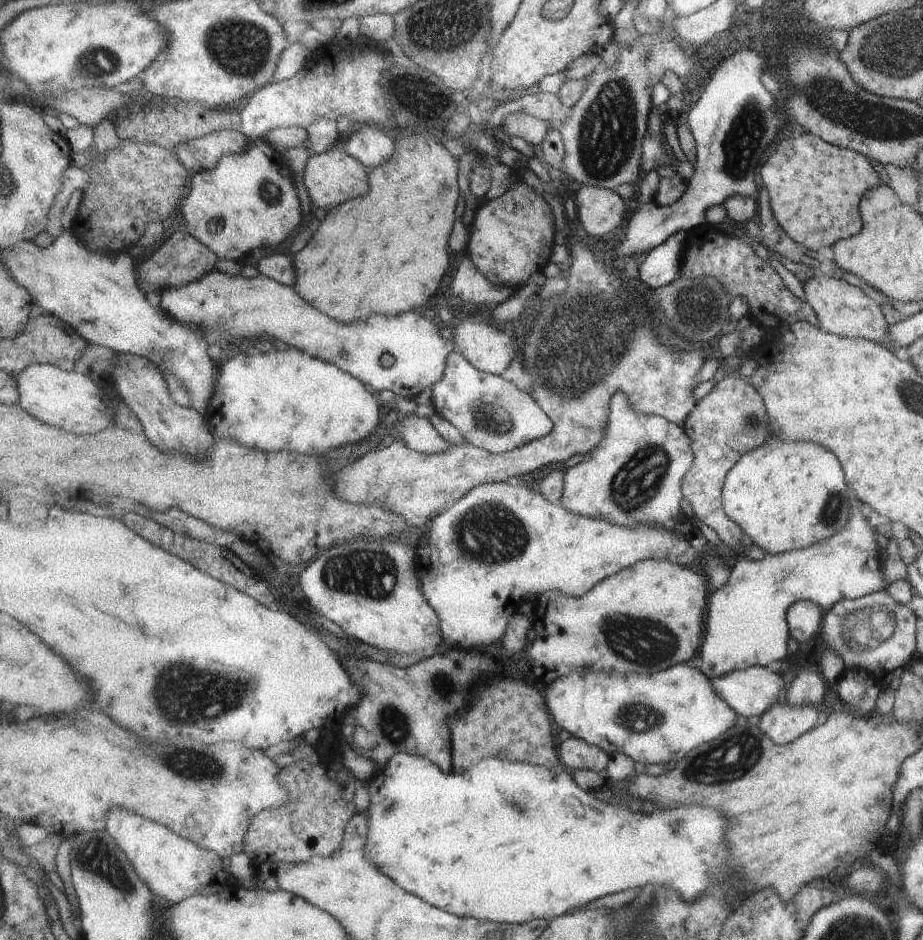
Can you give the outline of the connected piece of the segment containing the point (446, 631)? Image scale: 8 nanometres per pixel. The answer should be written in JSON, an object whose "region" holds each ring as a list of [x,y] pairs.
{"region":[[[519,482],[517,485],[481,485],[474,488],[464,499],[458,500],[452,507],[438,514],[428,524],[428,531],[423,532],[415,558],[417,570],[421,573],[423,594],[431,606],[435,606],[436,611],[439,610],[438,617],[441,618],[440,626],[445,642],[455,648],[475,648],[485,644],[499,646],[511,614],[518,612],[518,607],[527,596],[537,597],[545,592],[561,591],[579,598],[585,596],[602,580],[638,562],[661,559],[679,566],[699,568],[703,555],[712,551],[699,528],[686,516],[681,516],[676,528],[672,530],[666,529],[660,523],[636,523],[635,526],[628,527],[599,516],[587,517],[570,511],[561,503],[549,502],[541,492],[536,494]]]}

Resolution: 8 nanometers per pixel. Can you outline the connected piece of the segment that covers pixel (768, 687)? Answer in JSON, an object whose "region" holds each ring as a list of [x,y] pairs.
{"region":[[[747,667],[710,679],[710,682],[739,718],[757,718],[779,704],[777,698],[784,685],[772,667]]]}

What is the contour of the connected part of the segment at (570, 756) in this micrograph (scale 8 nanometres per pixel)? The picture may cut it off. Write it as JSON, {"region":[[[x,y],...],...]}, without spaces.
{"region":[[[564,736],[560,753],[564,764],[575,770],[587,768],[599,772],[605,770],[610,761],[610,754],[606,750],[575,736]]]}

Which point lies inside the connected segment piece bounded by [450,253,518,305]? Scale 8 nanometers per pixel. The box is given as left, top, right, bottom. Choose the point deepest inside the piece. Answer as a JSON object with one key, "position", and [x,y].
{"position":[468,284]}

